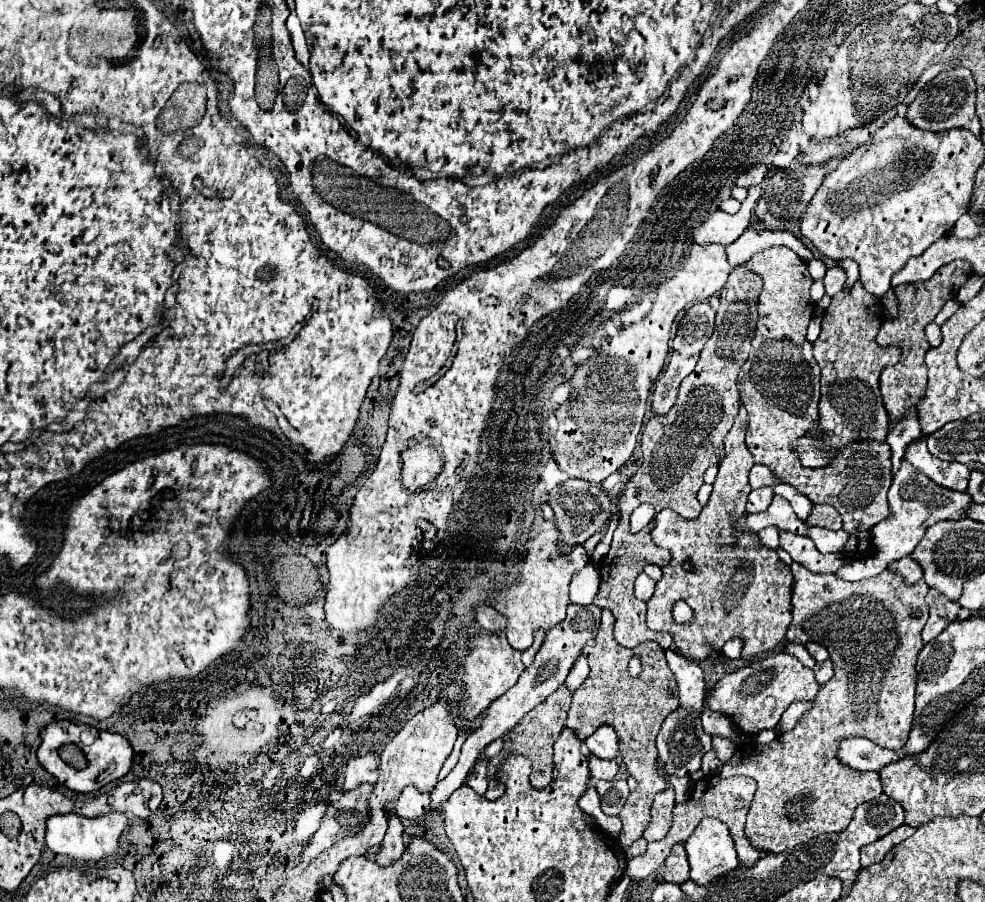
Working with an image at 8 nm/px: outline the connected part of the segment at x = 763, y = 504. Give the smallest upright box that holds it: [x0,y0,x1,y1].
[746,488,772,512]

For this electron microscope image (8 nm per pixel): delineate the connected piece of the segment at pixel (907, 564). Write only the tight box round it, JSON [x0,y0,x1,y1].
[888,556,924,584]

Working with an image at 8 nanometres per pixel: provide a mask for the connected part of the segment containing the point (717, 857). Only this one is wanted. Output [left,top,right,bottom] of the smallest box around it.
[684,818,738,884]

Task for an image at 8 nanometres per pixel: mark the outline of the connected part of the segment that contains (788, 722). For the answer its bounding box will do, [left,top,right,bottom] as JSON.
[776,701,812,733]

